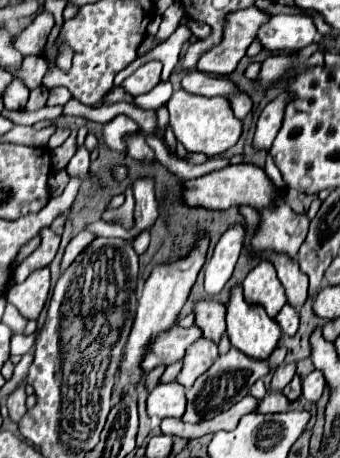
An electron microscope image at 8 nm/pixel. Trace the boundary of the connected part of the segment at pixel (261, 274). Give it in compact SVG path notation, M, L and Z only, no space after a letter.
M261 258L247 278L243 280L243 292L247 302L259 302L265 306L265 312L275 318L279 308L287 302L283 286L275 274L275 266L269 264L267 258Z

